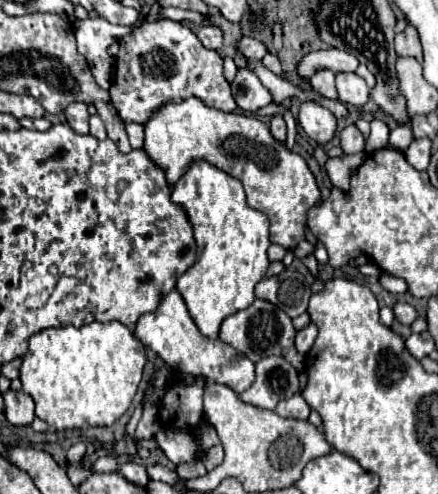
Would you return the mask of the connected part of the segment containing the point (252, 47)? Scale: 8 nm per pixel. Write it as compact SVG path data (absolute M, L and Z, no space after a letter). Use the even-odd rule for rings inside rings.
M242 37L238 43L238 49L242 51L242 55L246 59L262 59L266 55L266 47L262 41L254 39L254 37Z

